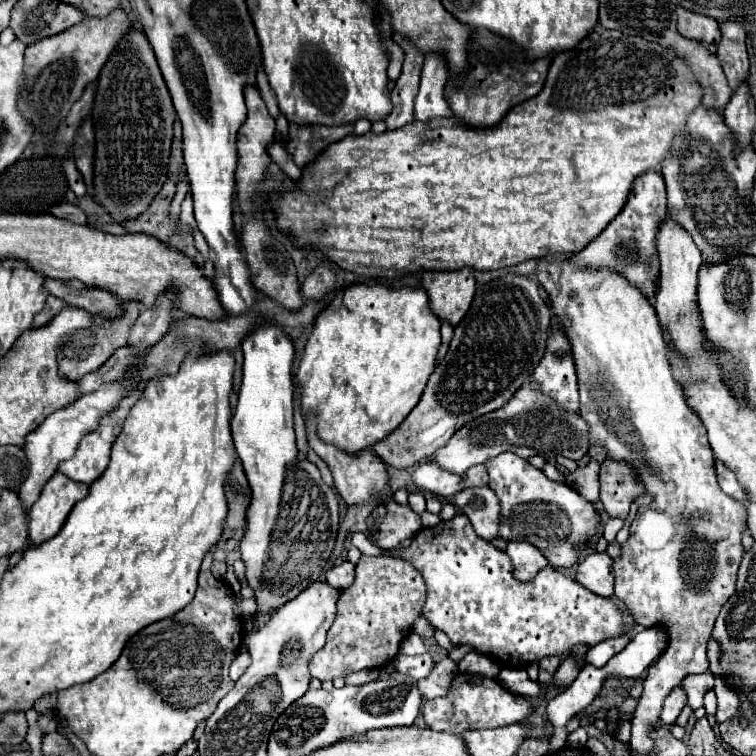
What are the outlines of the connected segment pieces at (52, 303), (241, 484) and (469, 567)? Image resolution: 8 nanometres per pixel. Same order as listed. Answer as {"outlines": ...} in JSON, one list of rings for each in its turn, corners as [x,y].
{"outlines":[[[[49,295],[47,297],[47,301],[45,301],[45,307],[43,307],[43,311],[35,317],[35,321],[33,321],[33,327],[39,327],[39,325],[43,325],[45,321],[51,321],[59,311],[61,311],[61,307],[63,307],[65,303],[61,301],[61,299],[57,299],[57,297],[53,297],[53,295]]],[[[235,461],[235,467],[231,469],[225,487],[227,487],[225,491],[227,491],[227,503],[229,503],[227,525],[231,529],[243,529],[247,523],[247,507],[251,501],[251,489],[239,461]]],[[[457,513],[451,521],[441,521],[439,525],[435,525],[435,527],[431,527],[431,529],[421,529],[421,531],[411,539],[411,543],[409,543],[407,547],[405,547],[405,545],[397,545],[397,547],[393,547],[393,553],[395,553],[397,557],[401,555],[401,559],[409,561],[409,563],[423,575],[425,585],[427,585],[427,601],[425,601],[425,605],[423,605],[423,615],[427,617],[427,621],[429,621],[435,629],[445,631],[447,637],[449,637],[449,641],[451,641],[451,645],[455,645],[455,647],[461,647],[461,645],[473,647],[475,651],[485,653],[485,655],[487,655],[489,659],[493,659],[495,663],[501,661],[501,665],[503,665],[505,669],[525,667],[525,665],[529,665],[529,663],[533,663],[533,661],[539,661],[539,659],[551,657],[551,655],[563,659],[565,653],[571,651],[571,649],[573,649],[575,645],[579,645],[579,643],[591,647],[591,645],[597,645],[599,641],[605,641],[605,639],[611,639],[611,637],[621,637],[621,635],[625,635],[623,613],[621,613],[621,609],[613,603],[613,599],[609,599],[609,597],[599,597],[599,595],[591,593],[589,589],[585,589],[583,585],[579,585],[575,579],[563,575],[561,571],[553,569],[551,565],[543,567],[543,569],[535,575],[533,581],[525,581],[525,583],[517,581],[517,579],[513,577],[513,565],[511,565],[511,559],[507,557],[507,553],[501,551],[501,549],[497,549],[493,543],[481,539],[481,537],[475,533],[475,529],[473,529],[473,525],[469,523],[469,519],[467,519],[465,515],[461,515],[461,513]]]]}

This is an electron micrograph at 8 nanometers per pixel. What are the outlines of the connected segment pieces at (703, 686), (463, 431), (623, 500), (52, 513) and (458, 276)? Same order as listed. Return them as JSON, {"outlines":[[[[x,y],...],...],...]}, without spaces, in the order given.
{"outlines":[[[[703,673],[703,675],[687,675],[681,683],[685,695],[687,695],[687,705],[691,709],[697,709],[697,707],[703,707],[703,697],[707,691],[713,689],[713,683],[715,683],[715,677],[713,673]]],[[[525,383],[505,407],[463,425],[447,441],[447,445],[443,445],[431,457],[431,461],[439,465],[441,469],[455,475],[463,475],[469,467],[485,463],[491,457],[497,457],[499,453],[505,453],[505,451],[511,451],[523,459],[529,459],[533,455],[541,455],[545,459],[561,455],[561,457],[579,461],[587,455],[587,449],[589,449],[587,429],[589,427],[581,419],[581,415],[573,415],[559,409],[549,397],[543,397],[539,393],[537,385]]],[[[609,459],[601,463],[599,483],[601,483],[601,503],[609,517],[625,519],[631,501],[645,493],[629,467]]],[[[55,473],[43,487],[39,499],[29,509],[29,539],[33,545],[41,545],[55,537],[73,505],[87,495],[89,487],[71,481],[65,475]]],[[[469,267],[461,271],[421,271],[419,281],[429,295],[431,311],[455,327],[475,295],[473,271]]]]}

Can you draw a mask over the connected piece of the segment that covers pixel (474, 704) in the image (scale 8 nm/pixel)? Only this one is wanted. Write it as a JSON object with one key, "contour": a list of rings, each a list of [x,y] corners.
{"contour":[[[457,673],[445,697],[427,700],[423,705],[423,717],[427,726],[434,731],[447,731],[447,733],[465,733],[473,729],[491,729],[491,727],[521,723],[531,715],[531,711],[533,709],[523,695],[507,691],[497,679],[477,677],[469,673]]]}

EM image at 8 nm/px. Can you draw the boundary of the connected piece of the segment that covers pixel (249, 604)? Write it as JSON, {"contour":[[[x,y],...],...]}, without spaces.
{"contour":[[[254,598],[241,599],[241,601],[236,602],[234,611],[236,615],[245,617],[253,614],[257,609],[256,602]]]}

